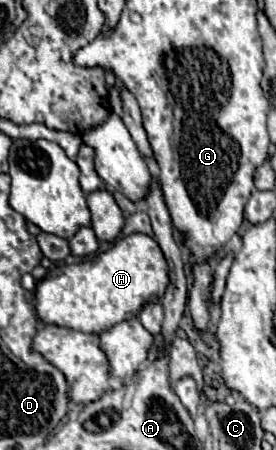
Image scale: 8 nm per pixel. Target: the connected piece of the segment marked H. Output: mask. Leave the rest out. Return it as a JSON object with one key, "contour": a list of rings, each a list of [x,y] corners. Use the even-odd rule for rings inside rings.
{"contour":[[[131,234],[117,240],[113,248],[97,258],[65,266],[39,280],[35,288],[35,310],[47,324],[101,334],[109,326],[135,316],[149,302],[159,302],[167,284],[167,260],[157,242],[147,234]]]}

